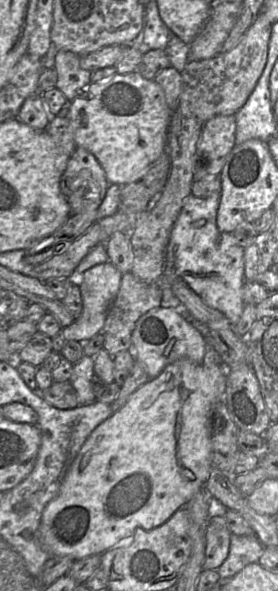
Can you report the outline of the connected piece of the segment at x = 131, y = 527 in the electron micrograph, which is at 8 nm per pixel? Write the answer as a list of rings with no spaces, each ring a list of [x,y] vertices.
[[[187,359],[177,360],[167,365],[154,379],[150,379],[138,388],[126,403],[110,417],[98,425],[86,439],[70,468],[65,474],[59,492],[44,508],[39,526],[41,545],[51,556],[69,556],[79,560],[91,555],[102,555],[107,550],[129,540],[138,528],[154,529],[164,524],[180,507],[185,507],[189,500],[203,487],[209,476],[212,461],[211,441],[209,435],[209,415],[217,402],[226,403],[227,368],[219,360],[205,359],[196,364]]]

